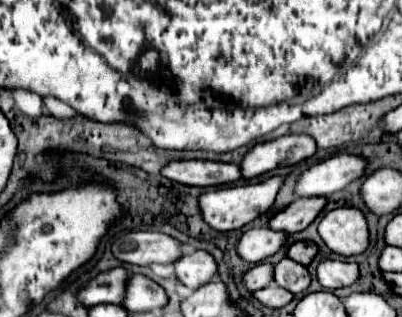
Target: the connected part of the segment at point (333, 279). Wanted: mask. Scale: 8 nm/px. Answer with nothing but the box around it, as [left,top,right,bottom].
[317,260,359,290]

